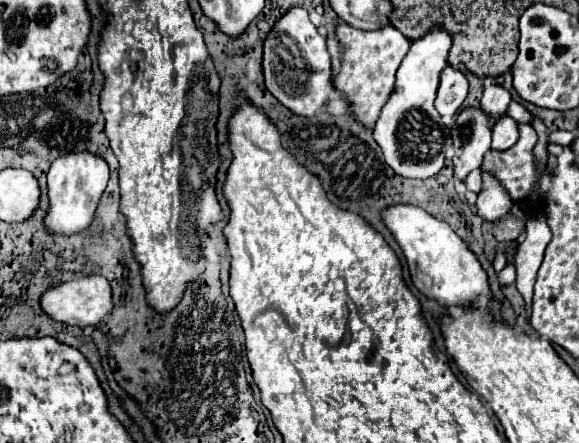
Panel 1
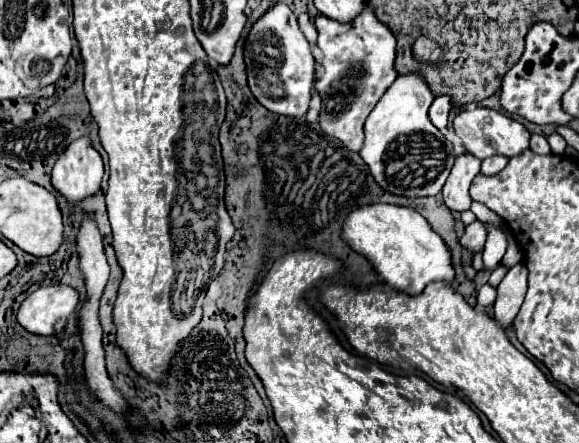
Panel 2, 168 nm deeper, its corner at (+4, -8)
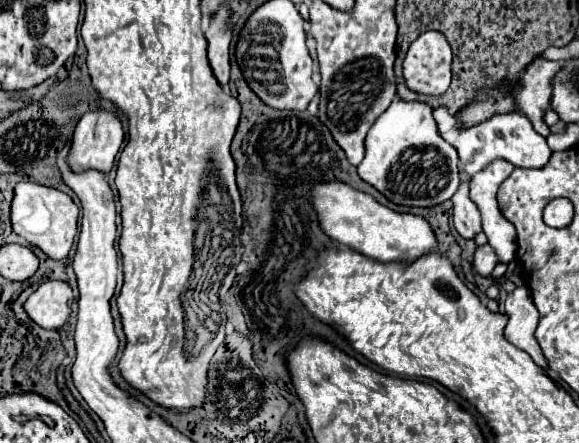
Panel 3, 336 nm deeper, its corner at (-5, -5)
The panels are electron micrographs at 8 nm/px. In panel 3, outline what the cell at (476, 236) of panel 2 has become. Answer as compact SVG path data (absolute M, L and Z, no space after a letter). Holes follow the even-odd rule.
M489 244L485 246L479 246L477 252L475 252L475 270L485 276L485 278L493 278L493 268L499 264L499 256L495 254L495 250L491 250Z

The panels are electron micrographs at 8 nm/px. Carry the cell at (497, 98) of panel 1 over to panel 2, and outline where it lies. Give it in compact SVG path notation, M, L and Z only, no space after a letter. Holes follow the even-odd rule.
M488 107L462 109L454 119L454 129L456 129L456 135L462 139L466 151L478 159L486 159L496 153L506 155L506 157L514 157L514 155L520 155L524 149L528 149L530 133L524 129L524 125L514 121L508 115L502 115L494 109L488 109Z

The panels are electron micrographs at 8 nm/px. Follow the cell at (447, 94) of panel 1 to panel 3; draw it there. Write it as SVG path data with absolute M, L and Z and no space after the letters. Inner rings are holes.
M437 108L437 110L433 110L433 118L435 118L435 124L437 124L437 130L439 130L439 134L447 140L447 142L451 142L451 132L453 132L453 128L455 128L455 118L447 112L447 108L443 110L443 108Z

